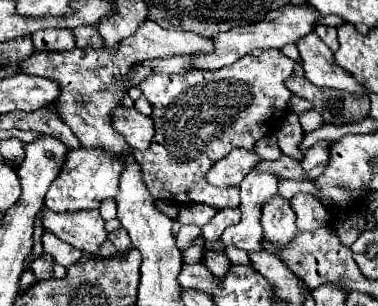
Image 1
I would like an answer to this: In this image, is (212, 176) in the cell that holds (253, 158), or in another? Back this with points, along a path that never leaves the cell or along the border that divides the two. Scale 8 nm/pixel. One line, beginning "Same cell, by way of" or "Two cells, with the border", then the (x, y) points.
Same cell, by way of (231, 162)

